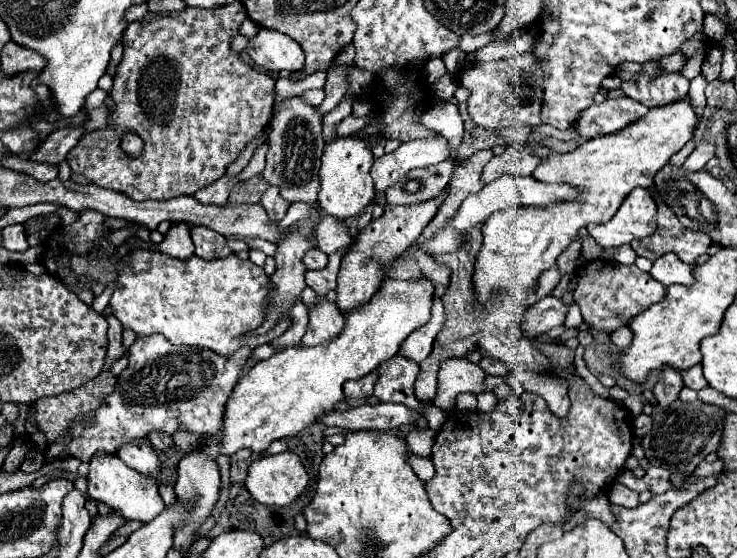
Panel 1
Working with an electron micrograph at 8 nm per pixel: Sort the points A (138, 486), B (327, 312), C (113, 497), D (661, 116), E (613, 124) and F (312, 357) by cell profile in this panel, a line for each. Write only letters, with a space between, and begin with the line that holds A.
A C
B
D
E
F

